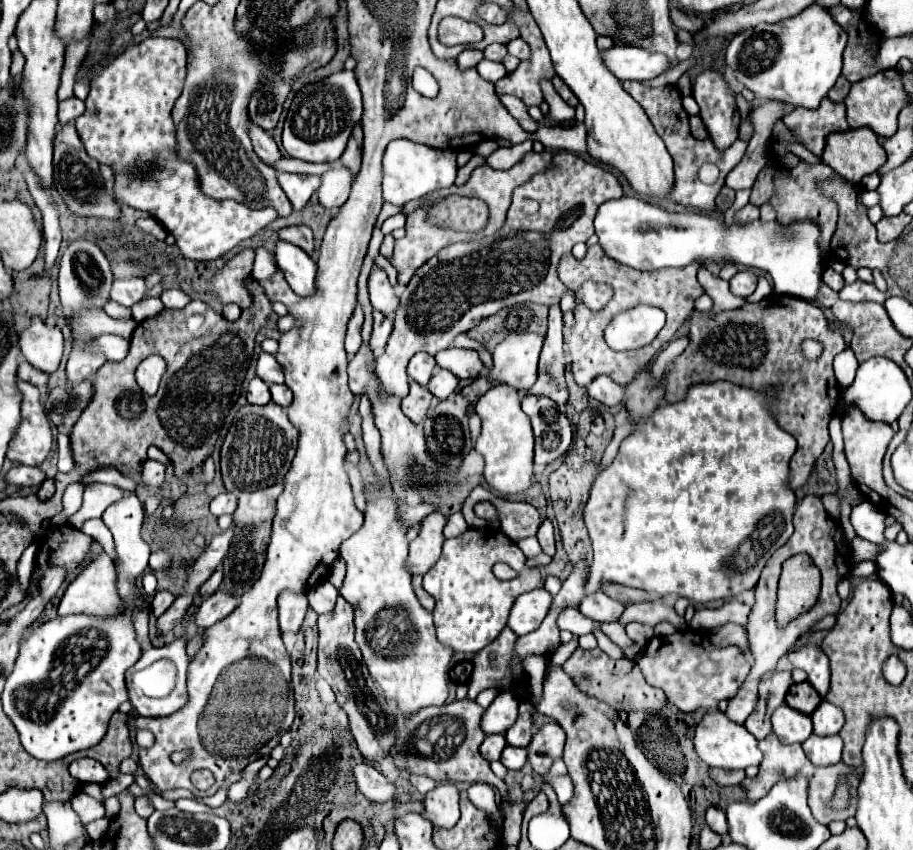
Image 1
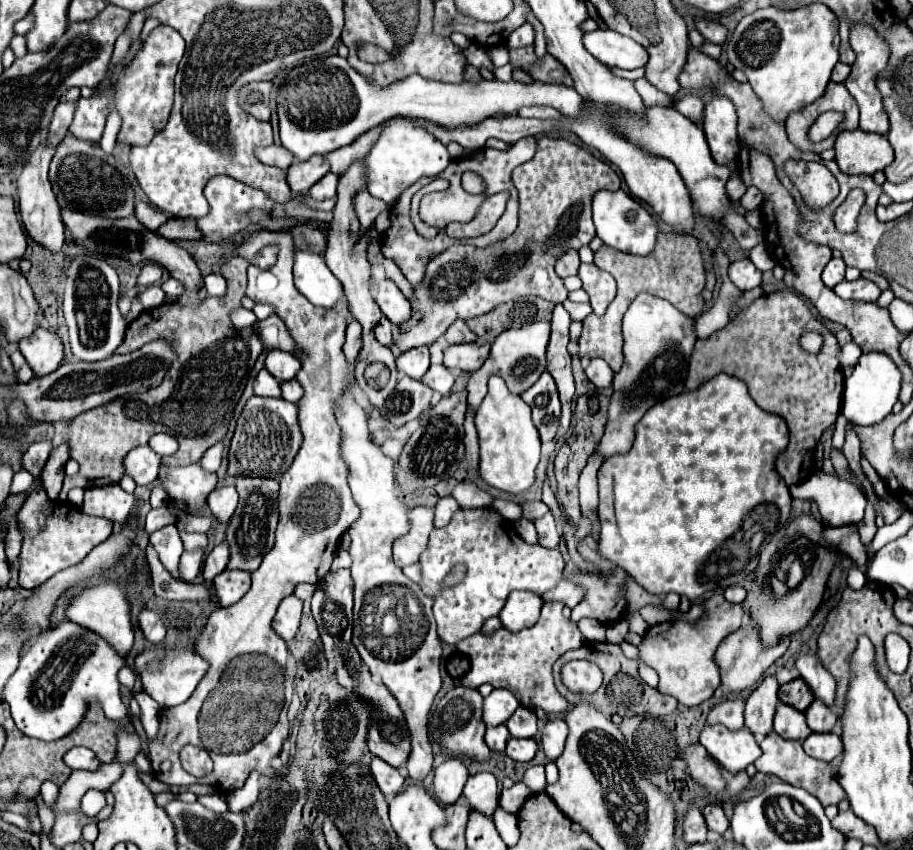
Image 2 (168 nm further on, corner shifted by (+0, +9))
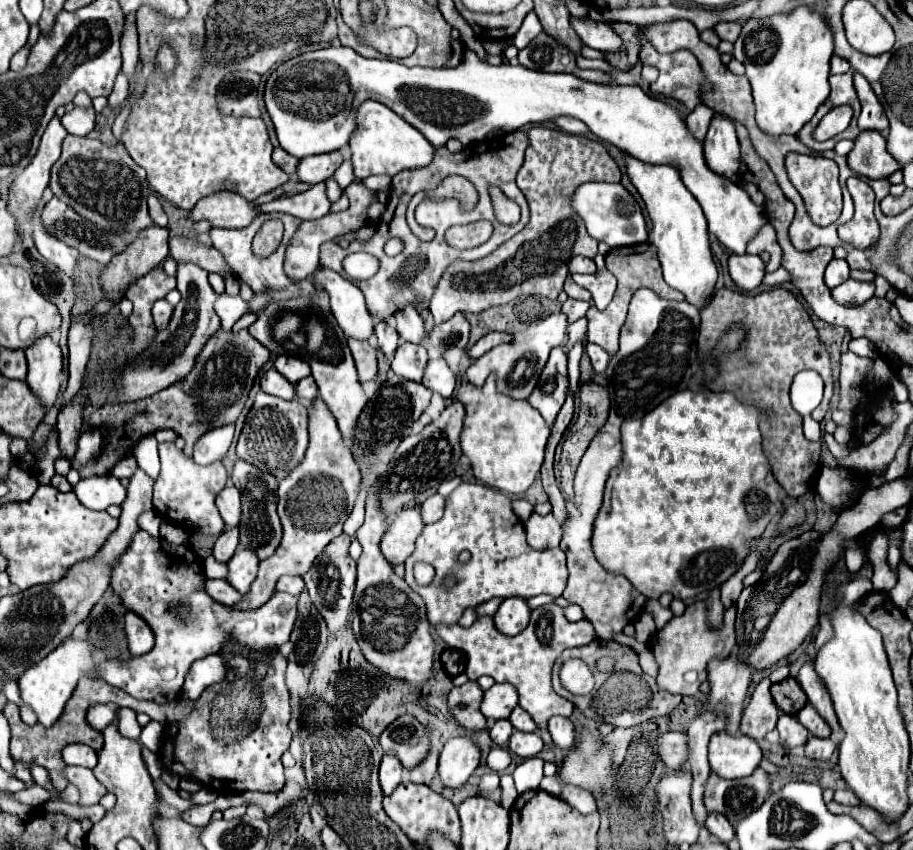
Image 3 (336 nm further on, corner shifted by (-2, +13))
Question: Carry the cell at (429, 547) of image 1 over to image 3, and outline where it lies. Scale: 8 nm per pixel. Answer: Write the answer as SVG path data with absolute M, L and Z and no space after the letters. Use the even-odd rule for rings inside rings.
M408 507L398 513L382 537L382 553L392 565L404 563L416 549L416 539L424 529L424 521L418 507Z

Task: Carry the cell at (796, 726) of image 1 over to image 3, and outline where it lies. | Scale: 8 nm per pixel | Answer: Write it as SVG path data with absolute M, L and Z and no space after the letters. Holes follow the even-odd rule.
M782 713L778 717L776 729L780 733L780 743L784 747L804 745L808 741L808 735L810 735L810 733L806 733L806 729L802 729L802 725L798 725L796 715L788 715L788 713Z

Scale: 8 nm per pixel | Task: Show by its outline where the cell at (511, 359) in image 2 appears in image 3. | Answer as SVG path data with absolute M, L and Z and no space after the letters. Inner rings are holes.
M562 313L550 315L542 321L536 321L536 323L528 325L528 329L514 333L514 339L510 343L498 345L494 349L490 349L486 355L482 355L482 359L476 359L466 371L468 381L476 387L482 387L486 377L492 371L496 371L498 373L498 389L502 393L506 393L514 399L528 399L528 395L532 393L532 389L538 383L538 377L540 377L540 373L542 373L542 369L548 361L550 351L564 343L566 327L568 327L568 321L566 321L566 317L562 317Z

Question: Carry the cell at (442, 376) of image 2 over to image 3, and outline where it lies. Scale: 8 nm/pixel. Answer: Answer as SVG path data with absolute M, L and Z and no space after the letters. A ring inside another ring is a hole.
M444 359L428 361L422 385L440 393L442 397L450 397L454 391L454 385L456 385L456 375L450 371L450 367L446 365Z

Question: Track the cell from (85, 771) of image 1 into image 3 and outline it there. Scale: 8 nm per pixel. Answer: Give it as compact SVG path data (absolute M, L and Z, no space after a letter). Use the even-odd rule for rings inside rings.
M74 743L74 745L66 745L66 749L62 751L62 759L66 765L82 765L82 767L96 767L96 751L88 745L82 743Z

